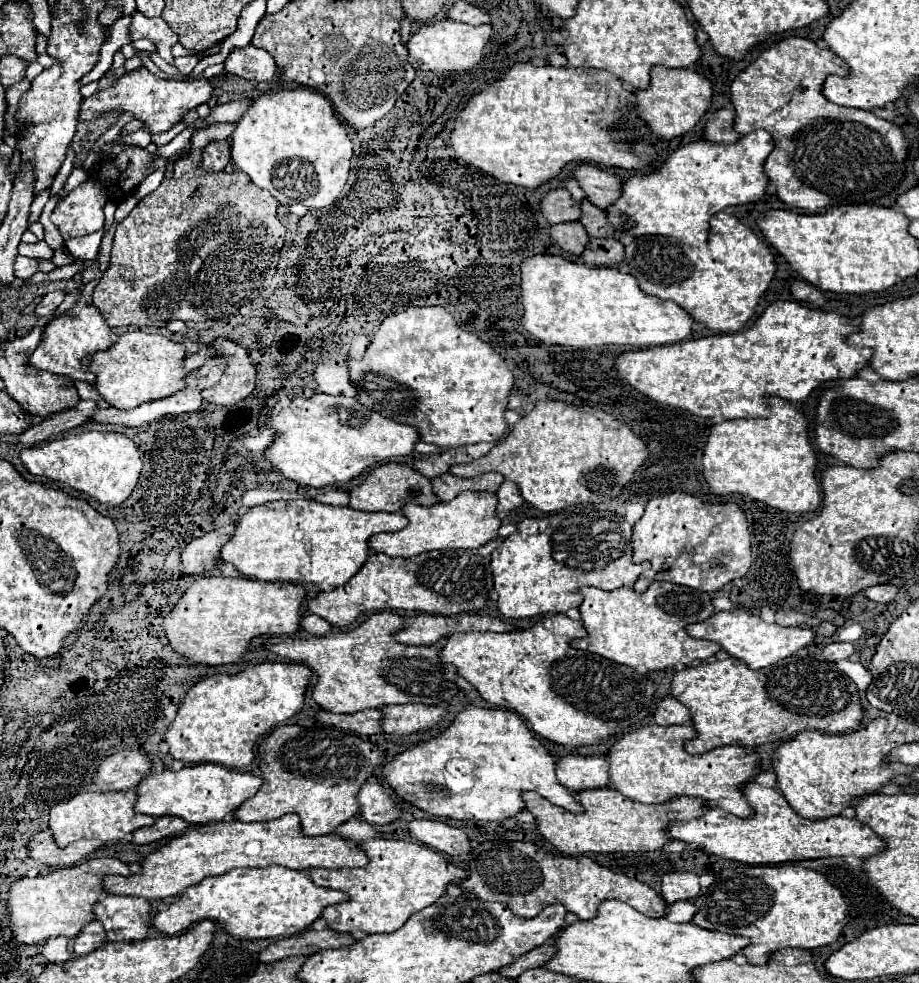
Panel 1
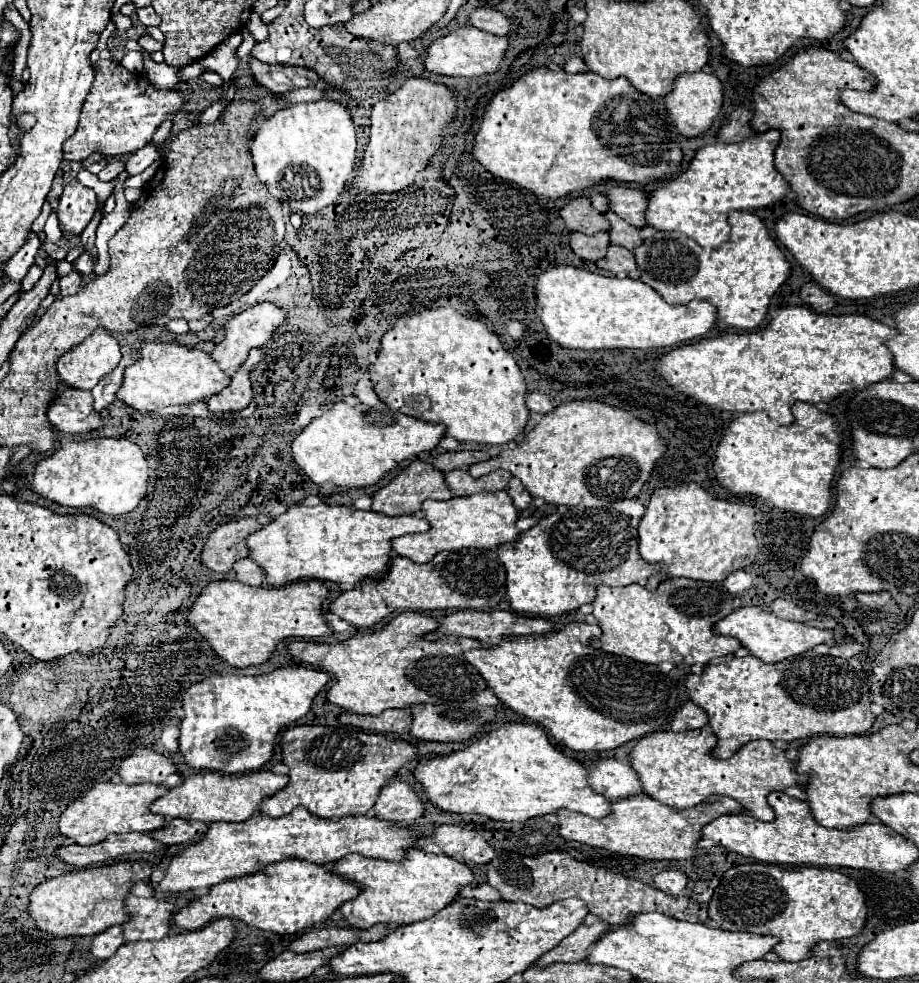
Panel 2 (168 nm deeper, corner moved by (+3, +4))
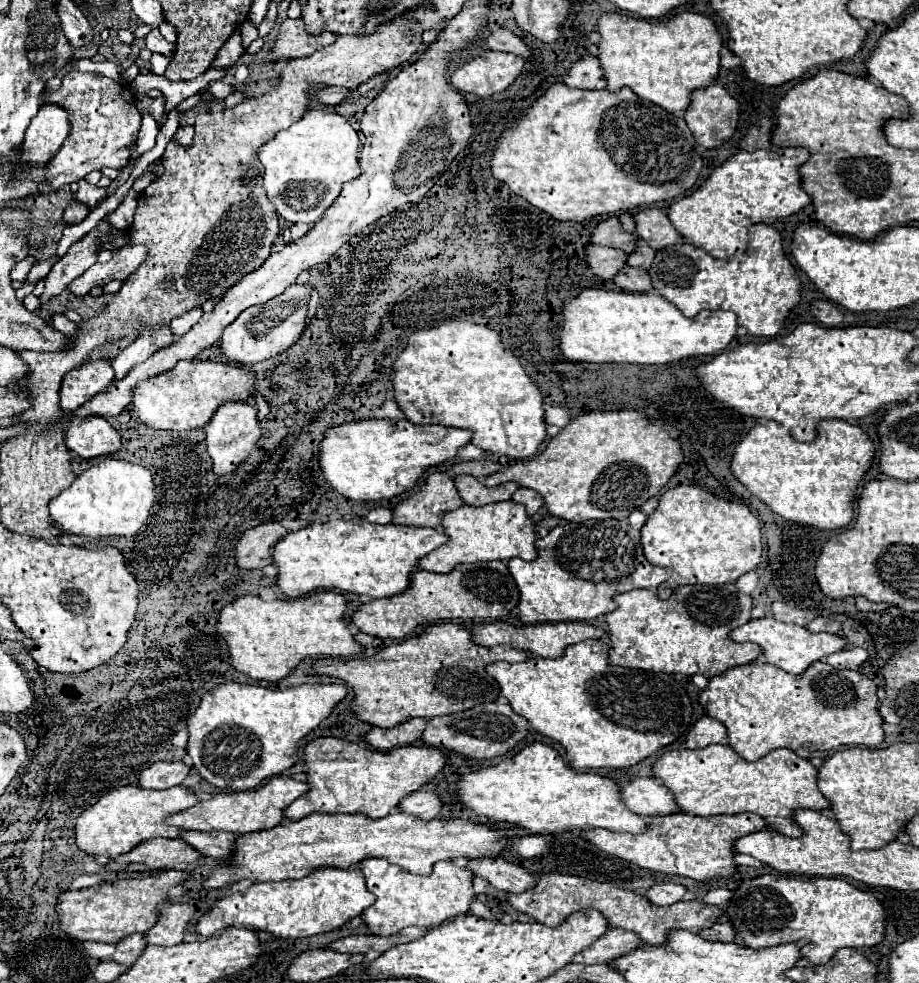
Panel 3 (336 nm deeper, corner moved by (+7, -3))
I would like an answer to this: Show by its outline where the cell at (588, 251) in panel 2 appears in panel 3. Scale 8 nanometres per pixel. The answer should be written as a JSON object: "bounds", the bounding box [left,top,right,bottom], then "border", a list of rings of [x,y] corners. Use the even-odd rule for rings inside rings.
{"bounds":[586,246,628,280],"border":[[[588,246],[586,252],[586,262],[590,264],[590,270],[604,278],[604,280],[612,280],[614,274],[618,274],[618,270],[624,270],[624,266],[628,264],[628,254],[616,248],[604,248],[604,246]]]}

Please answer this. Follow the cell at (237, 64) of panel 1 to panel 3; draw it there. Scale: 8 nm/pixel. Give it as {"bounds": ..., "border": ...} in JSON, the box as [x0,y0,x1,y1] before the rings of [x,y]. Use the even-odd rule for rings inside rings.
{"bounds":[316,86,348,106],"border":[[[324,86],[318,94],[316,94],[316,98],[322,102],[322,104],[326,104],[326,106],[338,106],[338,104],[342,104],[342,102],[346,102],[348,100],[348,90],[346,88],[334,88],[334,86]]]}

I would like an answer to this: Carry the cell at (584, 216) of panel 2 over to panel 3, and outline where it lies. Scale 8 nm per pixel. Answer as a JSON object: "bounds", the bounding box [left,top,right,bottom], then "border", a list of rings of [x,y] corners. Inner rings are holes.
{"bounds":[590,216,638,254],"border":[[[610,216],[610,218],[602,220],[602,222],[592,230],[590,242],[592,242],[592,244],[598,244],[598,246],[618,248],[618,250],[622,250],[622,252],[626,252],[626,254],[632,254],[632,252],[636,252],[638,236],[626,232],[626,230],[622,228],[618,216]]]}

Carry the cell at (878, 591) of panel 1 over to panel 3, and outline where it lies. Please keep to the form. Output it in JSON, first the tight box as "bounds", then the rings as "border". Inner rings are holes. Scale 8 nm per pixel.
{"bounds":[856,596,888,612],"border":[[[858,596],[856,598],[856,608],[862,610],[862,612],[882,612],[882,610],[888,608],[888,604],[876,604],[876,602],[870,602],[870,600]]]}

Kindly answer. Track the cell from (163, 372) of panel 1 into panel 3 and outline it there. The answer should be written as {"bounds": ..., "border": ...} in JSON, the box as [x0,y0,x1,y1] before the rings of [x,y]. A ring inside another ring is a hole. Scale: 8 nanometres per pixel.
{"bounds":[132,360,256,430],"border":[[[182,360],[174,370],[164,372],[156,378],[140,382],[132,394],[132,412],[148,426],[162,430],[194,430],[204,428],[214,410],[226,402],[246,402],[252,398],[256,386],[254,372],[224,364],[224,362],[200,362]]]}

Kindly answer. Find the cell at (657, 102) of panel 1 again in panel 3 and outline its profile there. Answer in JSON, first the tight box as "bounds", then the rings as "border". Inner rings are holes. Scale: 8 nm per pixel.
{"bounds":[684,84,738,148],"border":[[[712,84],[694,92],[684,118],[700,146],[718,148],[736,132],[738,100],[734,100],[720,84]]]}

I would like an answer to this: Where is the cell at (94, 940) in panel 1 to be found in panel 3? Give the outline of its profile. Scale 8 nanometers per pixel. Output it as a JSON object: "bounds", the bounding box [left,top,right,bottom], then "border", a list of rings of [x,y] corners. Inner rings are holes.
{"bounds":[112,934,148,966],"border":[[[132,934],[116,944],[116,952],[112,958],[114,958],[114,962],[132,966],[132,962],[136,962],[142,956],[142,950],[146,950],[146,946],[148,946],[148,942],[142,934]]]}

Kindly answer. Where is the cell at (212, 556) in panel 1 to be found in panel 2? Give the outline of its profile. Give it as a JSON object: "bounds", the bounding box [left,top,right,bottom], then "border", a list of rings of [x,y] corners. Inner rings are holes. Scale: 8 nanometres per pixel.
{"bounds":[200,519,260,573],"border":[[[254,519],[228,521],[216,527],[202,547],[202,553],[200,553],[202,565],[216,573],[228,573],[234,561],[248,557],[244,539],[258,529],[260,529],[260,523]]]}

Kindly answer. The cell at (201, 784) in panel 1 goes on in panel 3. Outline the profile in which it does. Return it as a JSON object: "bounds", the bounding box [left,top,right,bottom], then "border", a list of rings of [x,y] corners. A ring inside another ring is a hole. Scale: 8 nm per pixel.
{"bounds":[166,776,308,834],"border":[[[276,776],[268,780],[264,786],[250,790],[250,792],[230,792],[230,794],[214,794],[212,800],[202,800],[196,806],[174,814],[166,820],[166,824],[178,826],[182,830],[200,830],[200,832],[212,832],[212,830],[226,830],[234,834],[250,834],[260,832],[278,826],[284,820],[284,810],[308,792],[306,782],[298,782],[290,776]]]}

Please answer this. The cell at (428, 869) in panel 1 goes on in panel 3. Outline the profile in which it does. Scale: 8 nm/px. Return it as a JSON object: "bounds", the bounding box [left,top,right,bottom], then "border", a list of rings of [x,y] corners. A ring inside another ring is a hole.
{"bounds":[360,858,474,936],"border":[[[368,858],[360,864],[360,870],[366,876],[368,890],[376,896],[376,902],[362,914],[370,932],[376,936],[392,936],[406,926],[434,928],[446,920],[466,914],[474,900],[474,872],[454,860],[438,862],[430,876],[410,874],[400,866],[386,862],[384,858]]]}

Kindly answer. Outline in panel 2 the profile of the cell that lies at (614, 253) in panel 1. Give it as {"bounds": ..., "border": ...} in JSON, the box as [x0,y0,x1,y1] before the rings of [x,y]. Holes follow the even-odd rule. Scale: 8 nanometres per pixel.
{"bounds":[596,245,636,275],"border":[[[610,245],[608,253],[604,259],[598,259],[596,263],[598,269],[606,269],[614,275],[626,275],[628,271],[636,269],[636,263],[634,263],[634,253],[628,251],[626,247],[620,247],[620,245]]]}

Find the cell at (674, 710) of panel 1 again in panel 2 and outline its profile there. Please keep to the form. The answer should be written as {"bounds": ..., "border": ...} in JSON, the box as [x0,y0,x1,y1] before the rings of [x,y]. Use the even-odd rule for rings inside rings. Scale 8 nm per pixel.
{"bounds":[670,701,708,731],"border":[[[688,701],[686,705],[680,707],[680,711],[674,715],[670,727],[672,731],[686,731],[686,729],[698,729],[698,727],[704,727],[708,723],[708,717],[706,713],[694,705],[692,701]]]}

